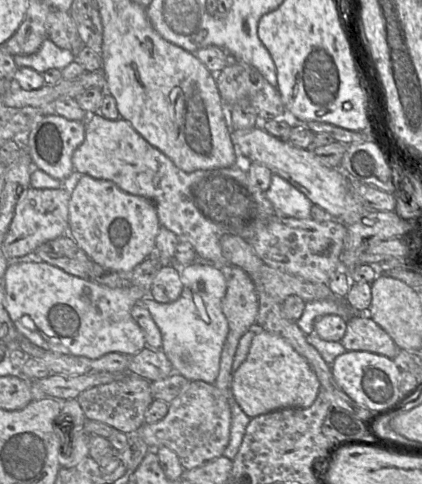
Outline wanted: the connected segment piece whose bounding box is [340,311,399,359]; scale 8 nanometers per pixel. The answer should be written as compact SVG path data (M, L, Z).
M354 313L346 320L346 331L340 343L346 351L367 351L394 359L399 348L391 337L378 326L366 313Z

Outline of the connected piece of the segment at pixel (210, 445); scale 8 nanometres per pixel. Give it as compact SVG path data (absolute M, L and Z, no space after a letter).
M191 381L186 390L169 403L167 415L137 431L150 449L167 447L174 451L184 468L200 467L223 455L230 440L231 410L228 398L213 384Z

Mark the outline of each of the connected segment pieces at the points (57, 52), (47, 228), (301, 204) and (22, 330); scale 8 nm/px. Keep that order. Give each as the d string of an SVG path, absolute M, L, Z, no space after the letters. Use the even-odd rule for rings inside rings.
M47 37L36 53L13 58L17 68L27 67L44 73L52 68L63 70L76 59L76 55L71 50L59 48Z
M30 187L16 204L13 219L2 243L7 259L27 255L41 244L64 234L70 235L69 226L70 195L64 187L57 189L34 189Z
M273 174L270 187L265 192L277 215L295 219L310 218L311 201L291 183L279 175Z
M45 261L11 264L8 265L5 272L4 307L7 310L19 335L26 337L32 343L41 348L62 354L84 356L90 359L97 359L110 352L118 352L127 356L132 356L141 351L143 348L146 347L144 333L131 316L132 308L139 301L141 300L139 300L138 295L136 295L136 287L133 285L128 285L121 288L110 288L108 286L68 274L64 270L53 266Z

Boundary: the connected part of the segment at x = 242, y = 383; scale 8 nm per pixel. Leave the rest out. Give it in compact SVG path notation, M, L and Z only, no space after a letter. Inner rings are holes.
M255 329L248 355L233 373L230 386L236 402L251 419L286 408L308 408L320 388L320 382L305 358L285 339L263 329Z

